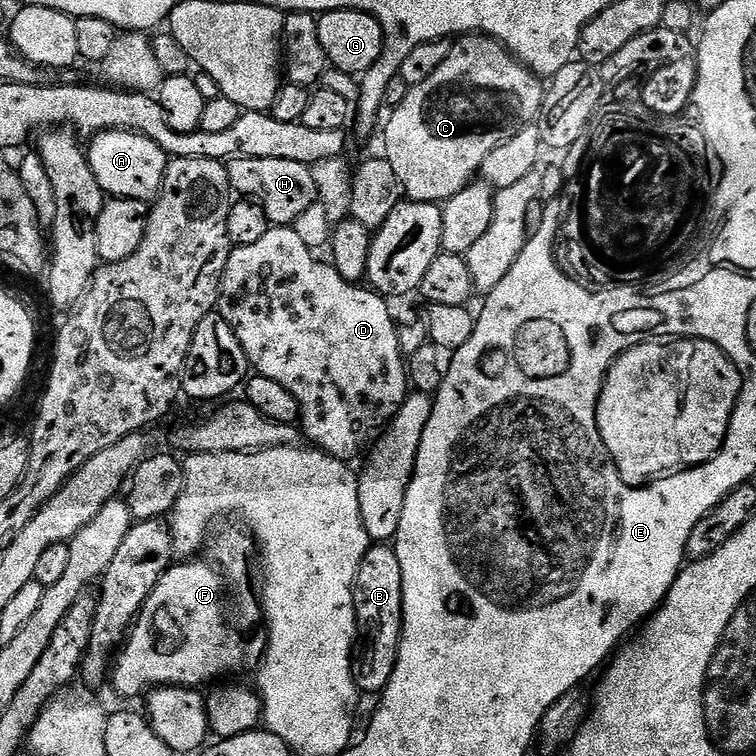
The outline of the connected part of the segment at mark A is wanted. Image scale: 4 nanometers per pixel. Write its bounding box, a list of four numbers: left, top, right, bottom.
[86,132,170,202]

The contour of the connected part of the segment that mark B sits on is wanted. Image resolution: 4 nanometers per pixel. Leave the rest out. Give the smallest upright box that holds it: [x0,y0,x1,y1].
[352,543,404,693]

